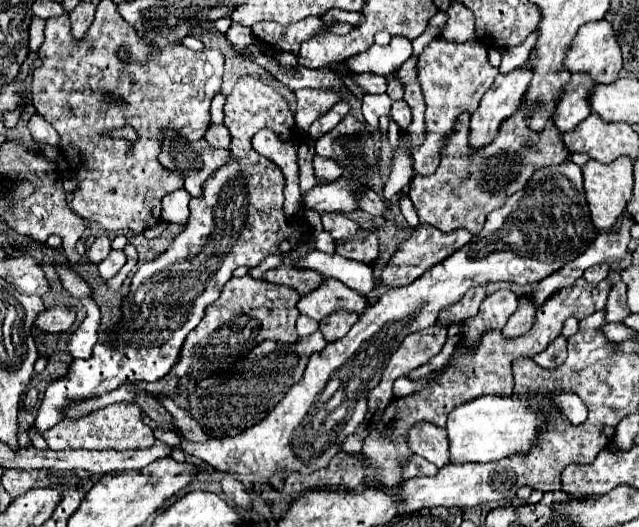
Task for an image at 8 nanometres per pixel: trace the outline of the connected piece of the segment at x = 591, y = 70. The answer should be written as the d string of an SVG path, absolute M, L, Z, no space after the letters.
M599 20L599 22L589 22L585 24L577 36L573 38L571 42L571 48L565 56L565 60L561 62L561 66L575 74L575 72L585 72L591 76L591 80L595 84L611 84L619 78L619 72L621 72L621 48L615 40L615 34L613 34L613 28L607 20Z

